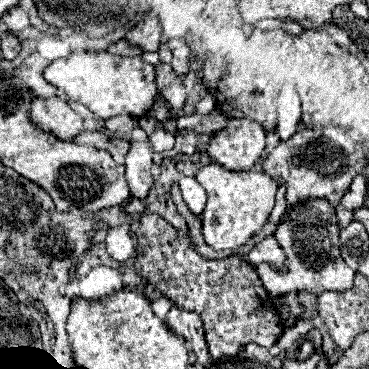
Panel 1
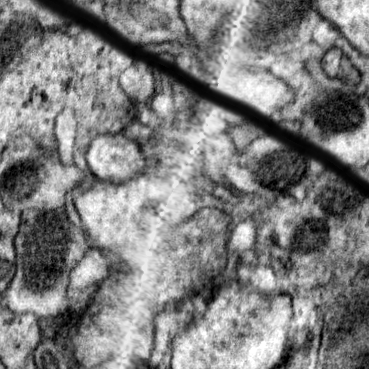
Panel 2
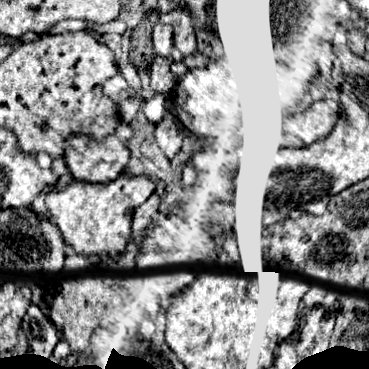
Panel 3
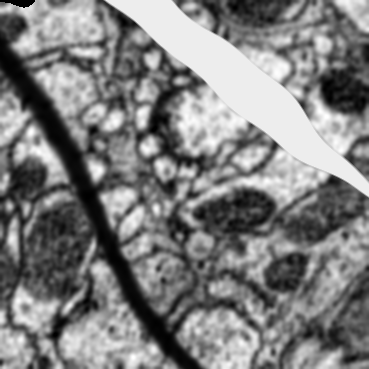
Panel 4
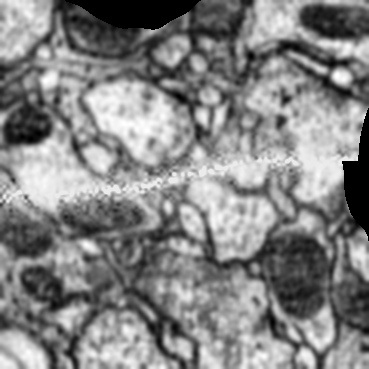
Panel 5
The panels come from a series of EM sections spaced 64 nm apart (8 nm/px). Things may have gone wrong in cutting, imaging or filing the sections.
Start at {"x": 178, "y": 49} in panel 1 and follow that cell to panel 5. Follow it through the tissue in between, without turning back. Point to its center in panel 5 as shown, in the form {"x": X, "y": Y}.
{"x": 207, "y": 94}

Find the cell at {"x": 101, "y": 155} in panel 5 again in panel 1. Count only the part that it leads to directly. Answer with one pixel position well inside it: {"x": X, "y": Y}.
{"x": 54, "y": 115}

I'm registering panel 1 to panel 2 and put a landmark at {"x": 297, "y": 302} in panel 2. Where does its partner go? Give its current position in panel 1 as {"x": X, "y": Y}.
{"x": 63, "y": 306}

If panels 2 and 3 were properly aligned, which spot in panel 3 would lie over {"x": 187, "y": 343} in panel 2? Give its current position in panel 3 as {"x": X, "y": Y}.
{"x": 185, "y": 313}

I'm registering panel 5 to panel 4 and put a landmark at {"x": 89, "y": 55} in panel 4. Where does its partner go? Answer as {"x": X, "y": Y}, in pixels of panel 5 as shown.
{"x": 253, "y": 55}

